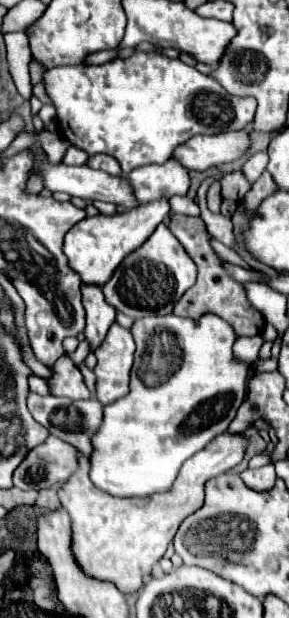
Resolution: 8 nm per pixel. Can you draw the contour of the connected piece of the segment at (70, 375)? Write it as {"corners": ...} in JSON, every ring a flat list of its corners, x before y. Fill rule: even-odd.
{"corners":[[62,355,56,365,52,365,52,377,48,379,52,395,68,399,90,399,92,393,84,385,84,377,68,355]]}

